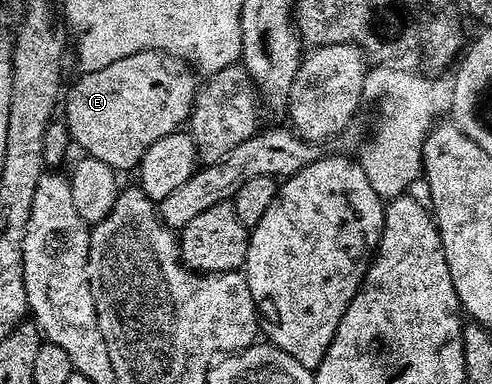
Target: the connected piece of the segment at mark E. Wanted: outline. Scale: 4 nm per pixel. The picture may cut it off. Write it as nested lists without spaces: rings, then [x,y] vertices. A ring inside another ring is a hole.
[[[138,52],[129,54],[129,58],[112,62],[110,66],[105,66],[105,70],[83,72],[80,80],[72,88],[70,85],[66,89],[65,99],[61,104],[61,116],[67,122],[67,132],[74,147],[79,147],[79,152],[88,157],[107,163],[114,170],[135,170],[138,169],[145,150],[149,150],[149,146],[153,146],[157,138],[165,138],[165,134],[180,131],[188,123],[195,106],[196,77],[190,71],[178,72],[177,69],[170,68],[166,62],[168,63],[158,52]]]

